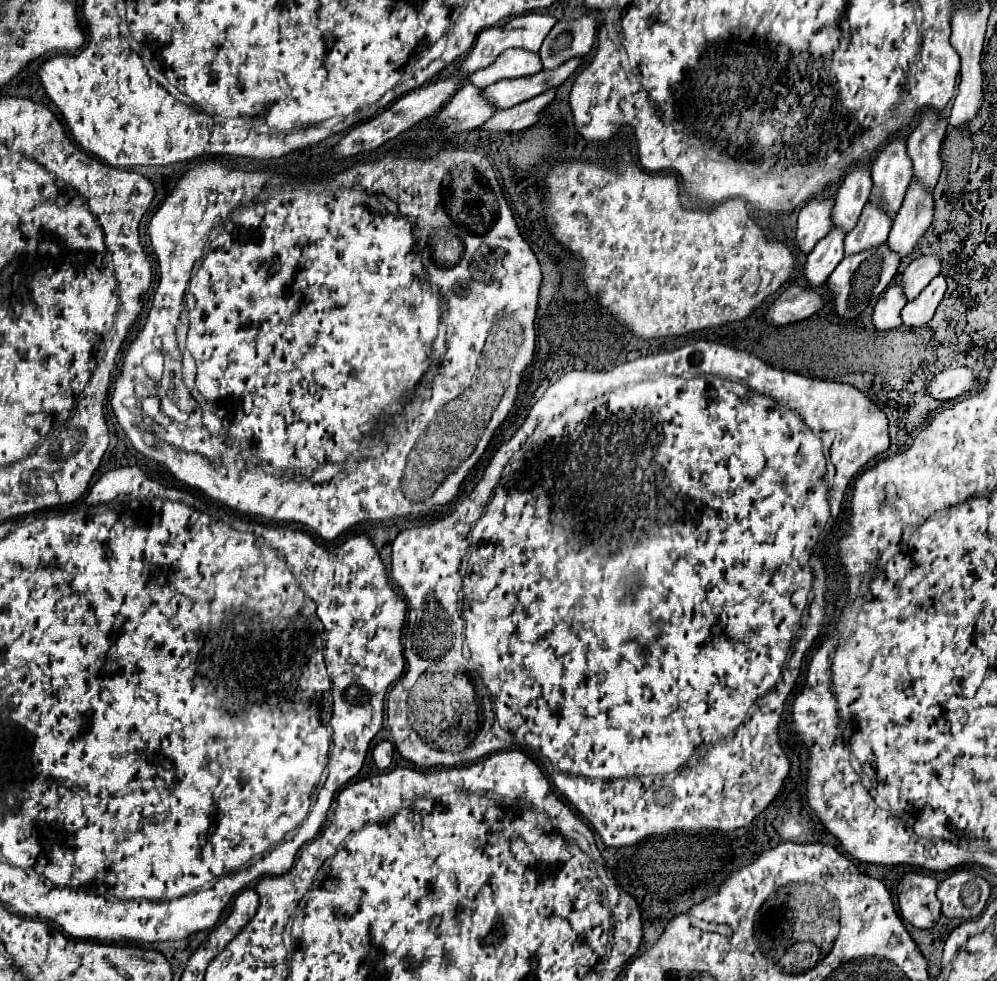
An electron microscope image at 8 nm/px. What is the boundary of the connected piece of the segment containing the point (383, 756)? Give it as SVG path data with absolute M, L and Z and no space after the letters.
M382 741L374 747L372 751L372 757L374 757L374 763L376 767L388 767L392 763L392 753L394 753L394 747L390 741Z

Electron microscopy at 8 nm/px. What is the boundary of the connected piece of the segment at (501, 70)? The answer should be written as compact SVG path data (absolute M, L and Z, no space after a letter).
M506 49L494 61L494 65L470 75L470 83L474 83L476 87L488 87L502 79L516 79L524 75L534 75L538 71L542 71L542 61L538 53L526 49Z

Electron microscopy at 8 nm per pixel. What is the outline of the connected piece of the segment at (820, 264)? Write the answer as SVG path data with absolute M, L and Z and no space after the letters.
M834 227L812 249L812 253L806 259L806 267L804 267L804 277L810 281L810 285L814 287L822 285L830 277L830 273L836 269L836 265L844 259L844 237L846 233Z

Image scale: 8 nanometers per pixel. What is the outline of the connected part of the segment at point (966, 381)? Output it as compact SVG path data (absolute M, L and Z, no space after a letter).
M958 367L958 369L946 369L940 375L934 377L928 391L934 399L956 399L958 395L964 395L978 387L978 375L970 367Z

